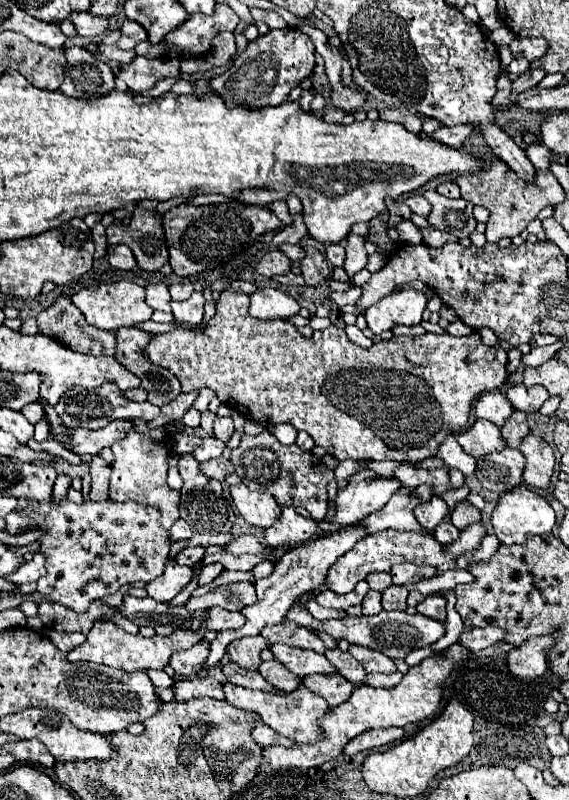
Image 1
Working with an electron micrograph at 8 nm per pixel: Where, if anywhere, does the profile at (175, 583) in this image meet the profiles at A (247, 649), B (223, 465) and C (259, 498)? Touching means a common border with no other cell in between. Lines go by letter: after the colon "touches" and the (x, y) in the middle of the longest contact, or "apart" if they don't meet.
A: apart
B: apart
C: apart

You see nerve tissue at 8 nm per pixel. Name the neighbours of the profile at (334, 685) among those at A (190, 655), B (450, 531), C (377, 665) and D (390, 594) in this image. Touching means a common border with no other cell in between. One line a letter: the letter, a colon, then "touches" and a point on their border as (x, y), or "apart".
A: apart
B: apart
C: apart
D: apart

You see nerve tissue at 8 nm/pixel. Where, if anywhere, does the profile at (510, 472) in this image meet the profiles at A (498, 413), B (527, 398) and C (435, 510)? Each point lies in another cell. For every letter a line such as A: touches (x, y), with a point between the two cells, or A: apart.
A: apart
B: apart
C: apart

